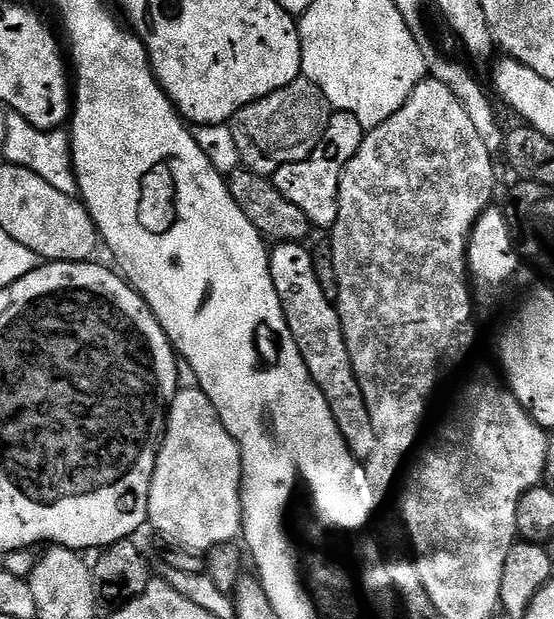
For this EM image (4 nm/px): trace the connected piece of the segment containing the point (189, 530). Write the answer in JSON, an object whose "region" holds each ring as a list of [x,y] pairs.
{"region":[[[198,387],[175,390],[164,415],[158,455],[148,493],[149,526],[154,526],[175,548],[195,553],[211,551],[216,545],[235,542],[242,533],[242,458],[233,437],[224,429],[218,410]]]}

